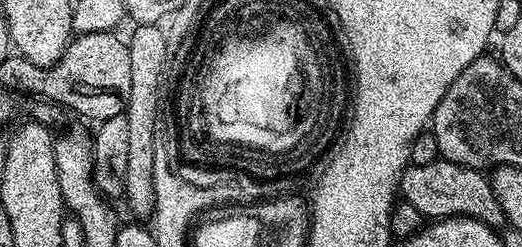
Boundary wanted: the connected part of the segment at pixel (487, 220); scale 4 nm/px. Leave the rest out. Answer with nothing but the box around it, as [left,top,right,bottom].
[400,159,506,227]

